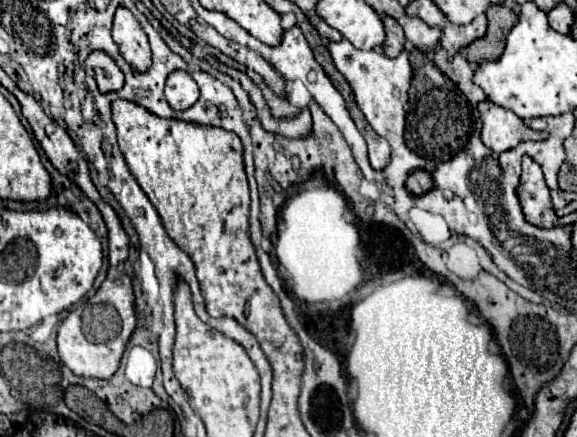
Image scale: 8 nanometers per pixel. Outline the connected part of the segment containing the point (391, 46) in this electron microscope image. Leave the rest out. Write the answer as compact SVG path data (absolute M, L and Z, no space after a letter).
M382 16L382 20L384 20L384 26L386 26L386 40L384 40L384 44L382 44L382 52L384 52L388 58L396 58L396 56L404 50L404 42L406 42L404 30L402 30L402 26L400 26L394 18L390 18L390 16Z

